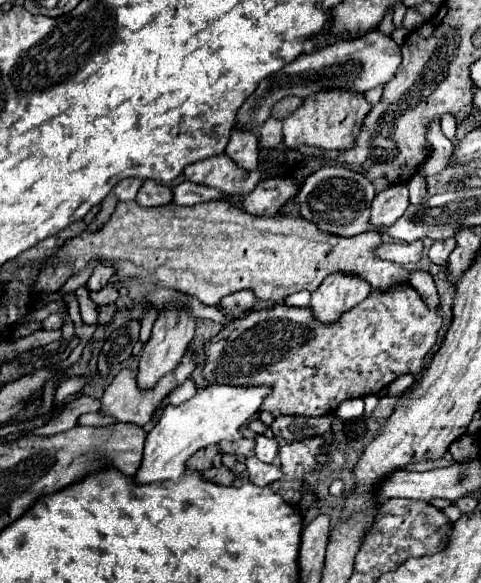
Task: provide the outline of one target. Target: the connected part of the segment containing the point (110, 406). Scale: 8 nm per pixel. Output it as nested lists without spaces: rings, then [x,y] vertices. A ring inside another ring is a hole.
[[[188,349],[186,353],[184,353],[184,357],[182,357],[182,361],[178,363],[178,367],[174,369],[174,371],[170,371],[170,373],[166,373],[164,377],[160,377],[160,381],[152,387],[152,389],[140,389],[138,387],[138,381],[136,381],[136,375],[138,375],[138,371],[132,371],[132,369],[122,369],[116,377],[114,377],[114,381],[108,385],[108,389],[104,391],[104,397],[102,397],[102,413],[106,413],[106,415],[112,415],[112,417],[116,417],[116,421],[124,421],[124,423],[136,423],[136,425],[146,425],[148,421],[150,421],[150,417],[152,417],[152,413],[160,407],[160,401],[180,383],[180,381],[184,381],[184,379],[188,379],[190,377],[190,373],[194,371],[194,367],[196,367],[196,355]]]

